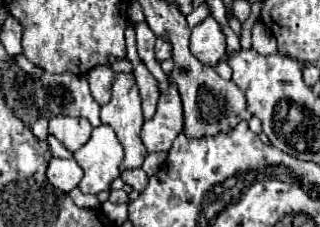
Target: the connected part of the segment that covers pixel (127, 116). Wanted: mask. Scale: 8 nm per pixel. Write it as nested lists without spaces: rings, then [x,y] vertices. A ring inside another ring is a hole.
[[[122,72],[116,74],[116,78],[112,82],[112,98],[106,106],[102,106],[100,120],[102,120],[102,124],[112,126],[112,130],[116,132],[116,136],[122,144],[124,159],[120,170],[141,167],[146,156],[148,156],[148,150],[144,148],[144,144],[140,140],[140,130],[142,130],[142,124],[144,124],[144,116],[142,116],[142,100],[140,100],[140,92],[138,92],[138,84],[136,84],[134,74],[122,74]]]

